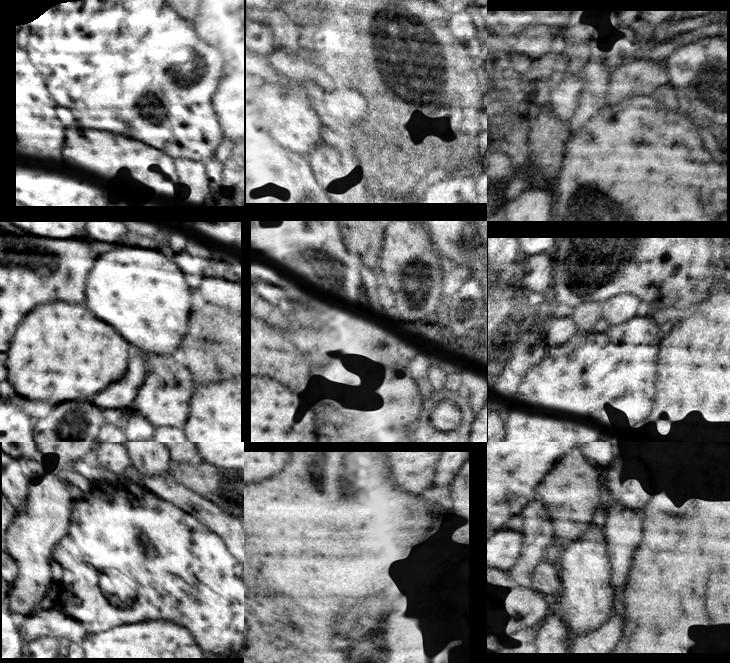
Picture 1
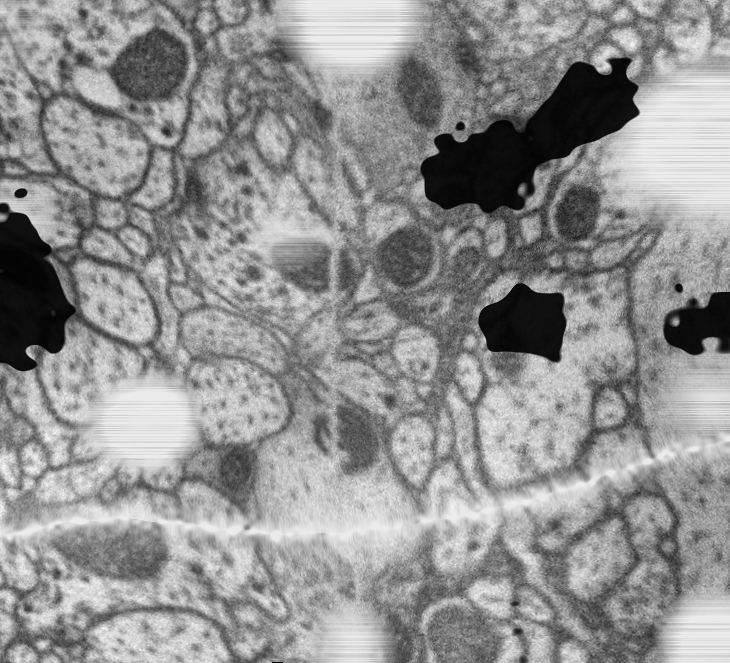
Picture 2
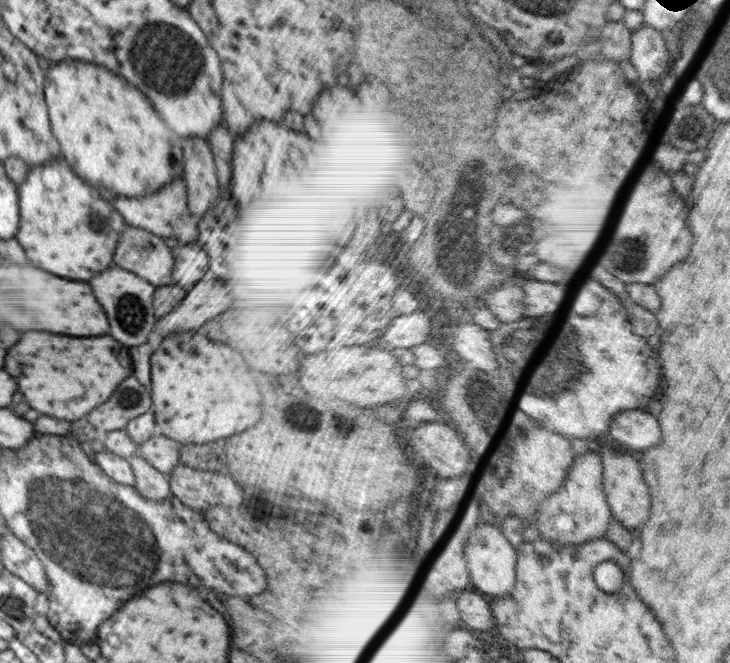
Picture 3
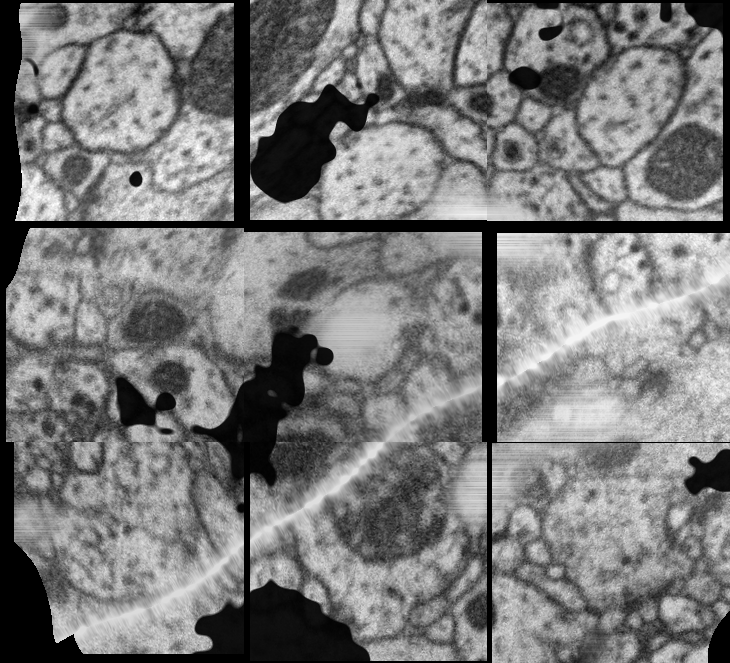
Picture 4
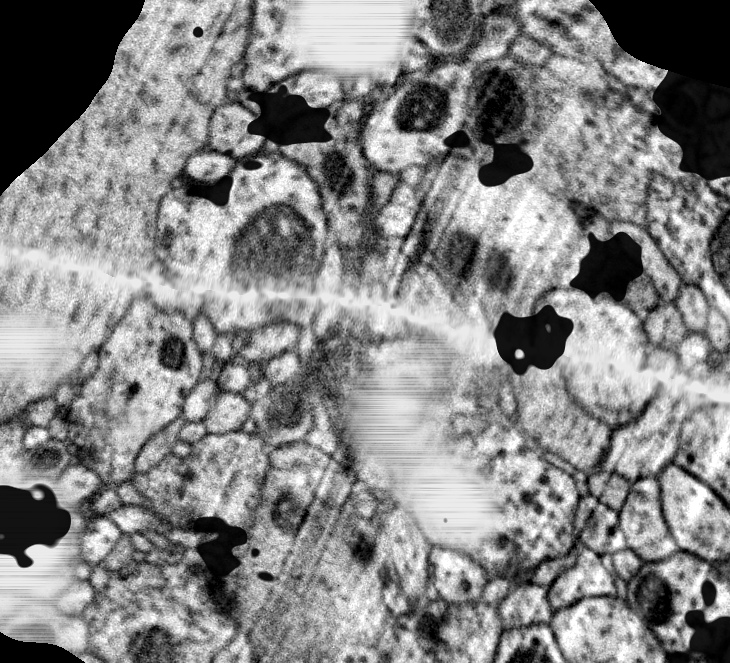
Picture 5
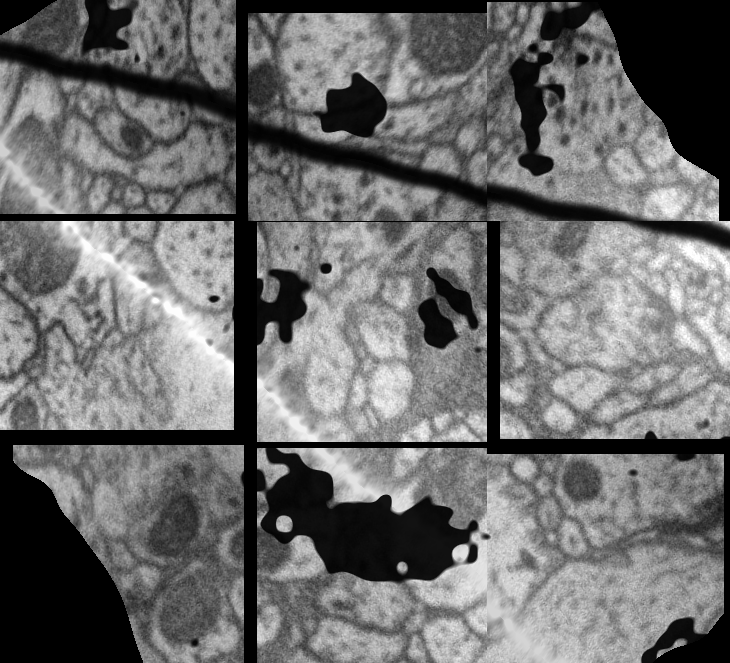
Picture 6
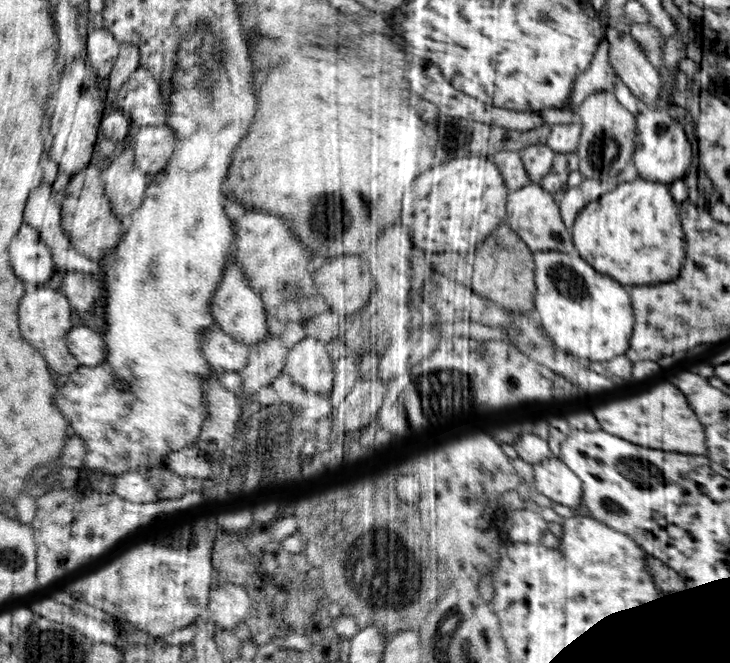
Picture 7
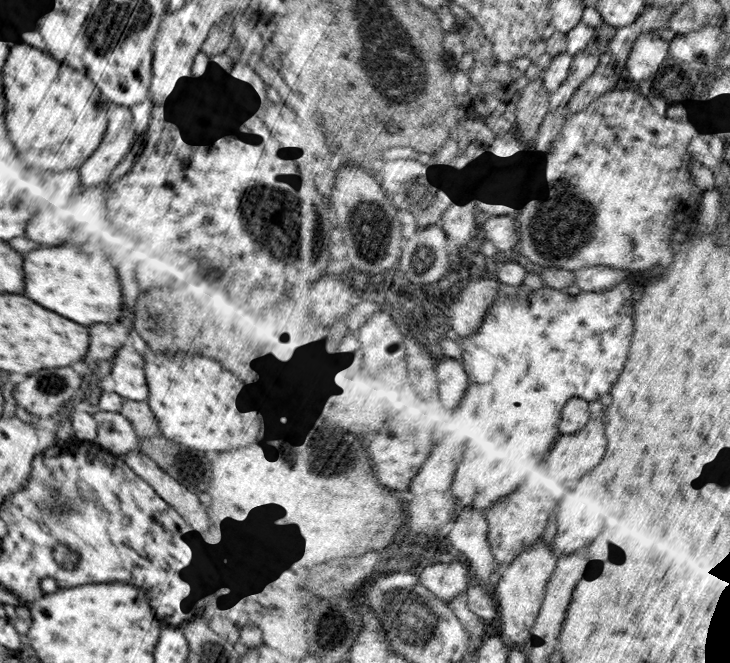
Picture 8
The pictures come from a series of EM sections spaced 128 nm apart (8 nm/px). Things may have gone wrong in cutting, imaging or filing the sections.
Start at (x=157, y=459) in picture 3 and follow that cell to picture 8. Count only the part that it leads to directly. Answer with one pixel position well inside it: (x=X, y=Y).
(x=139, y=414)

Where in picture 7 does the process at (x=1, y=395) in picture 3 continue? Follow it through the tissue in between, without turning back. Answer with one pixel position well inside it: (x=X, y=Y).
(x=626, y=57)

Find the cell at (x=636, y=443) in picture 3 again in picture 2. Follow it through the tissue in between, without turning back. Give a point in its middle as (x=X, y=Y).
(x=613, y=407)

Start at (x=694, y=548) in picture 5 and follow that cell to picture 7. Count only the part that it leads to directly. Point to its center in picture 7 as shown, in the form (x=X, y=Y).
(x=579, y=311)

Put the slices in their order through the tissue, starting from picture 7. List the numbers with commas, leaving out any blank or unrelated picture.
7, 1, 8, 2, 6, 5, 4, 3

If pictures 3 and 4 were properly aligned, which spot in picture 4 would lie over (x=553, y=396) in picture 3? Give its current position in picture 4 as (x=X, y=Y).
(x=339, y=525)

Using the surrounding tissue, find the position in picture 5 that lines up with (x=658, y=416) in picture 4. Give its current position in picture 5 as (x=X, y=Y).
(x=325, y=543)

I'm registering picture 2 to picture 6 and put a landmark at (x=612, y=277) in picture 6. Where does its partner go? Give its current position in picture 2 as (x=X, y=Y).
(x=481, y=119)

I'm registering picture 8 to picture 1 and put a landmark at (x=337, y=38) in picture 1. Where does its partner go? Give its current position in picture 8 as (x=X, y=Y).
(x=307, y=19)

